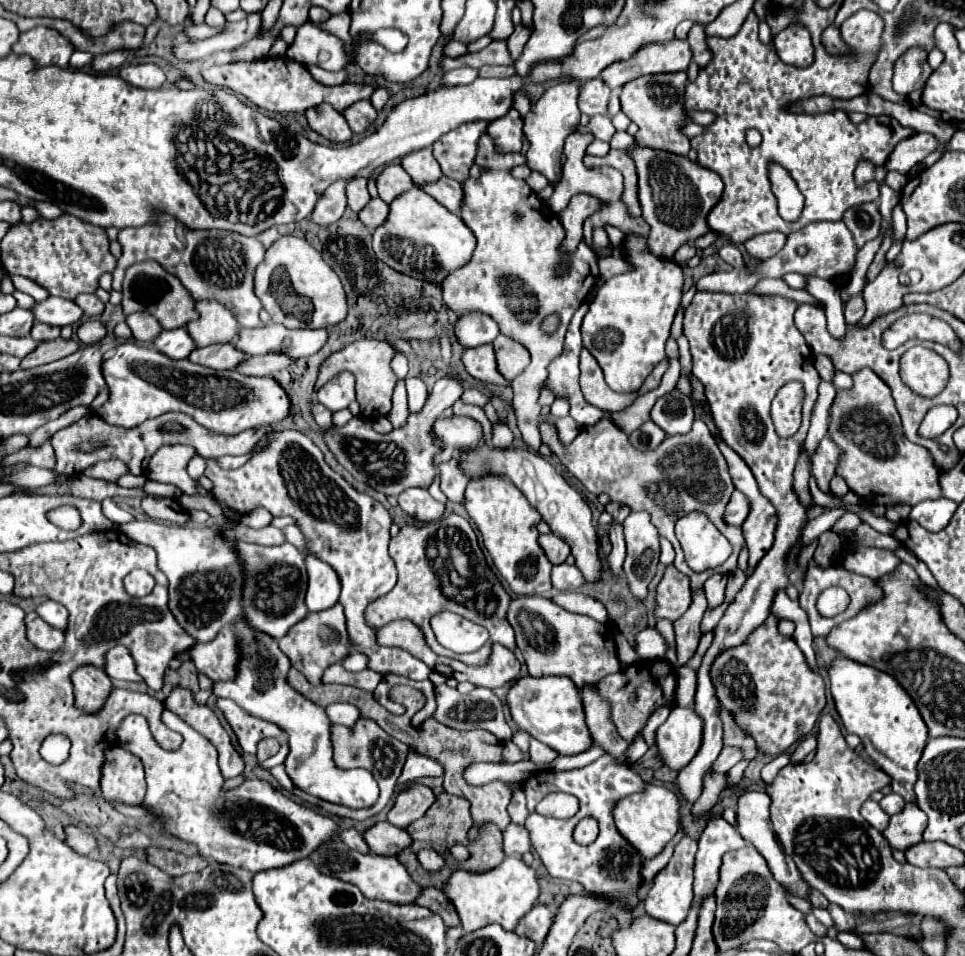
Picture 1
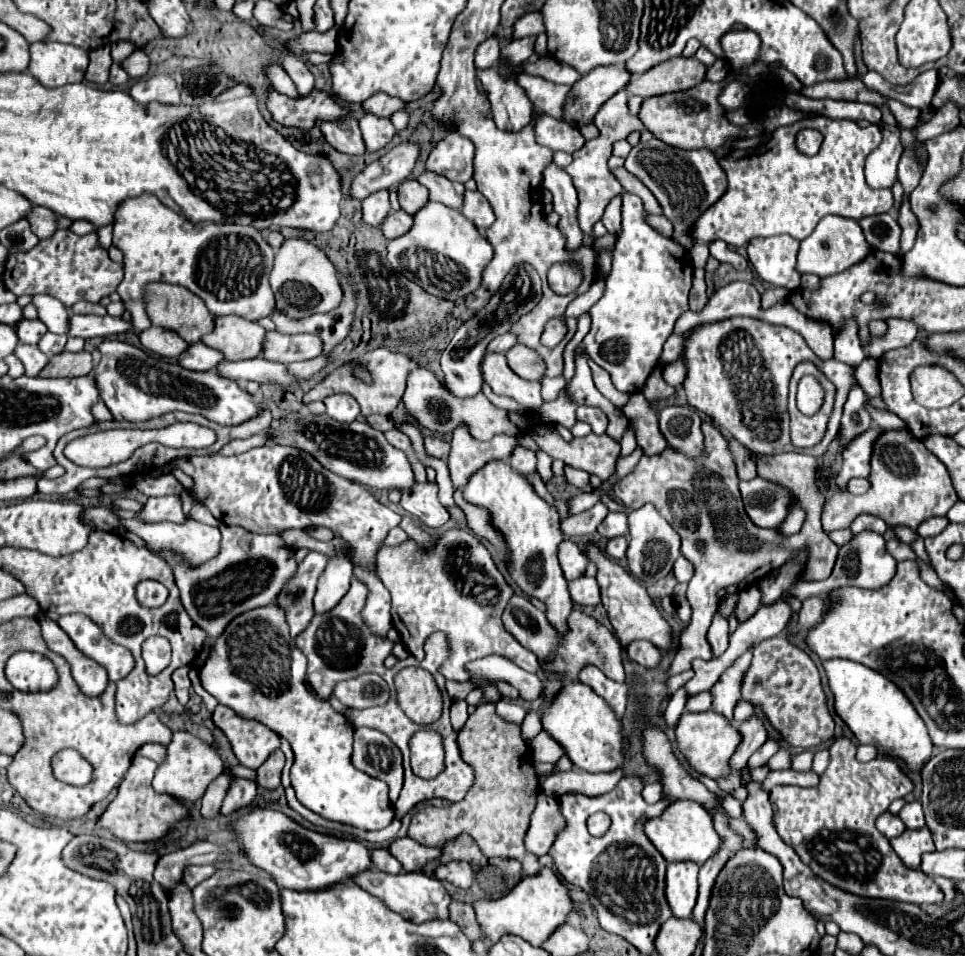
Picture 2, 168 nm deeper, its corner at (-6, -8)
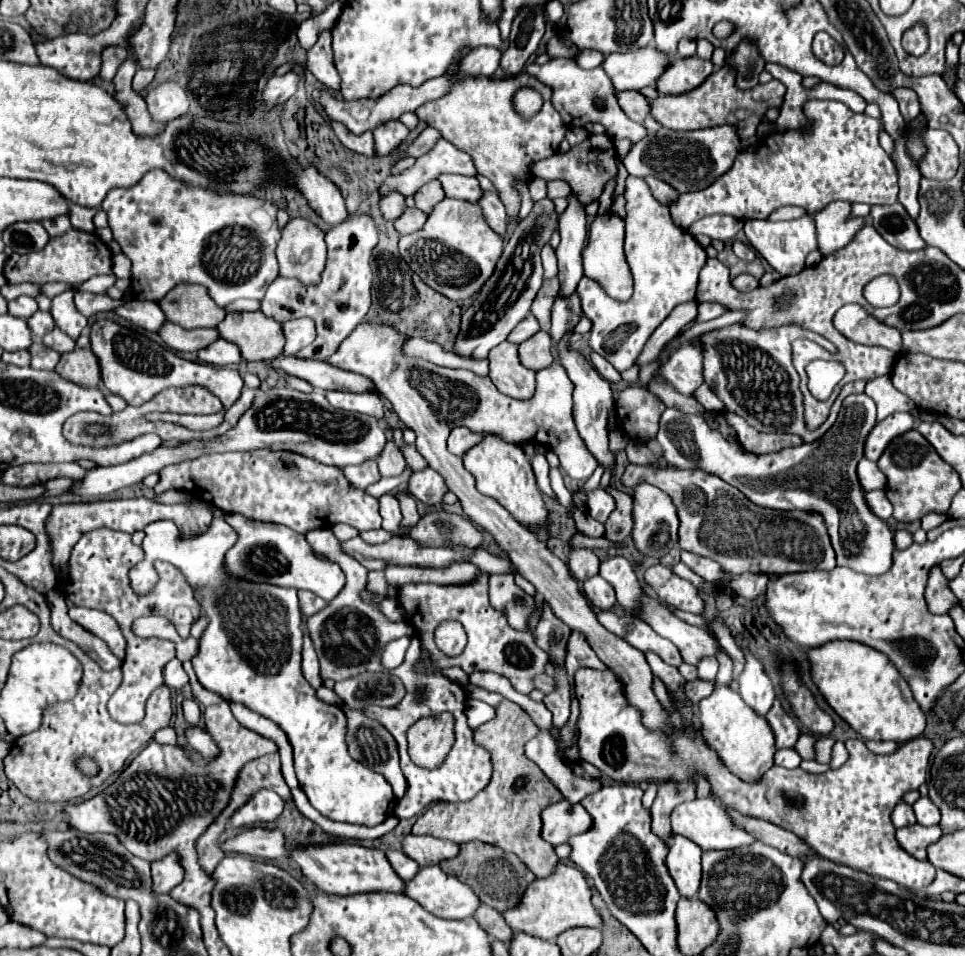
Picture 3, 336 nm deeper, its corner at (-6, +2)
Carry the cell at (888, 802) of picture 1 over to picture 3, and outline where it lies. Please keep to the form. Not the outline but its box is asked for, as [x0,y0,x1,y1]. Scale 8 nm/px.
[912,797,940,825]

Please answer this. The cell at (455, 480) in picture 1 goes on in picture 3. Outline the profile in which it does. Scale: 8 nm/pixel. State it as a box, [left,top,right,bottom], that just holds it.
[448,427,484,457]

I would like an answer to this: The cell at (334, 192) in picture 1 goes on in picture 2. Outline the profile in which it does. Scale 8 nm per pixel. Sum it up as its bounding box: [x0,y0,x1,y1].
[352,141,420,199]

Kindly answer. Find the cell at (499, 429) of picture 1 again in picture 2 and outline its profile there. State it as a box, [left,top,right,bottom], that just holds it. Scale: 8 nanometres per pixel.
[510,447,536,475]

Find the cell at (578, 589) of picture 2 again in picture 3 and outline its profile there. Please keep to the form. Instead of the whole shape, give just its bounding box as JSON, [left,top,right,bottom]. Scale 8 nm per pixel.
[582,575,616,609]

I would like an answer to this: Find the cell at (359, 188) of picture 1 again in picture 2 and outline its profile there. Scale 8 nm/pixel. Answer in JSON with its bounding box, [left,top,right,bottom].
[362,191,392,227]

